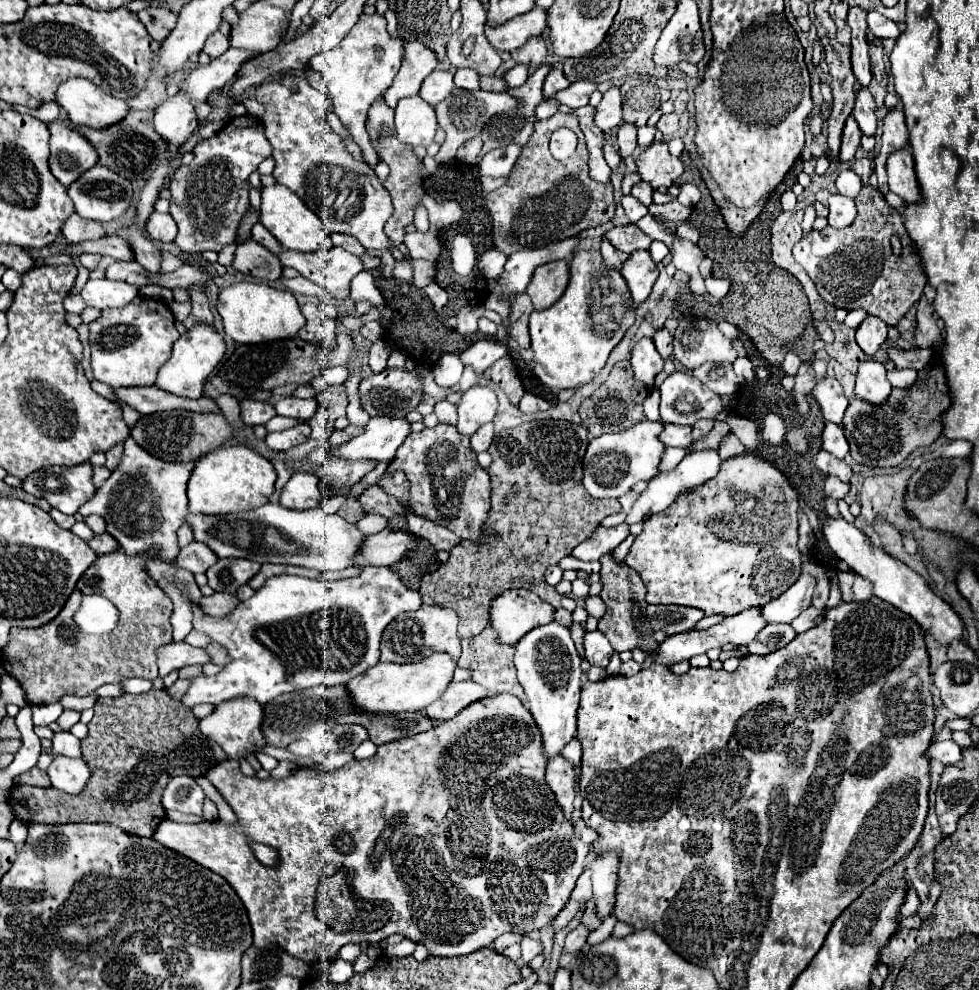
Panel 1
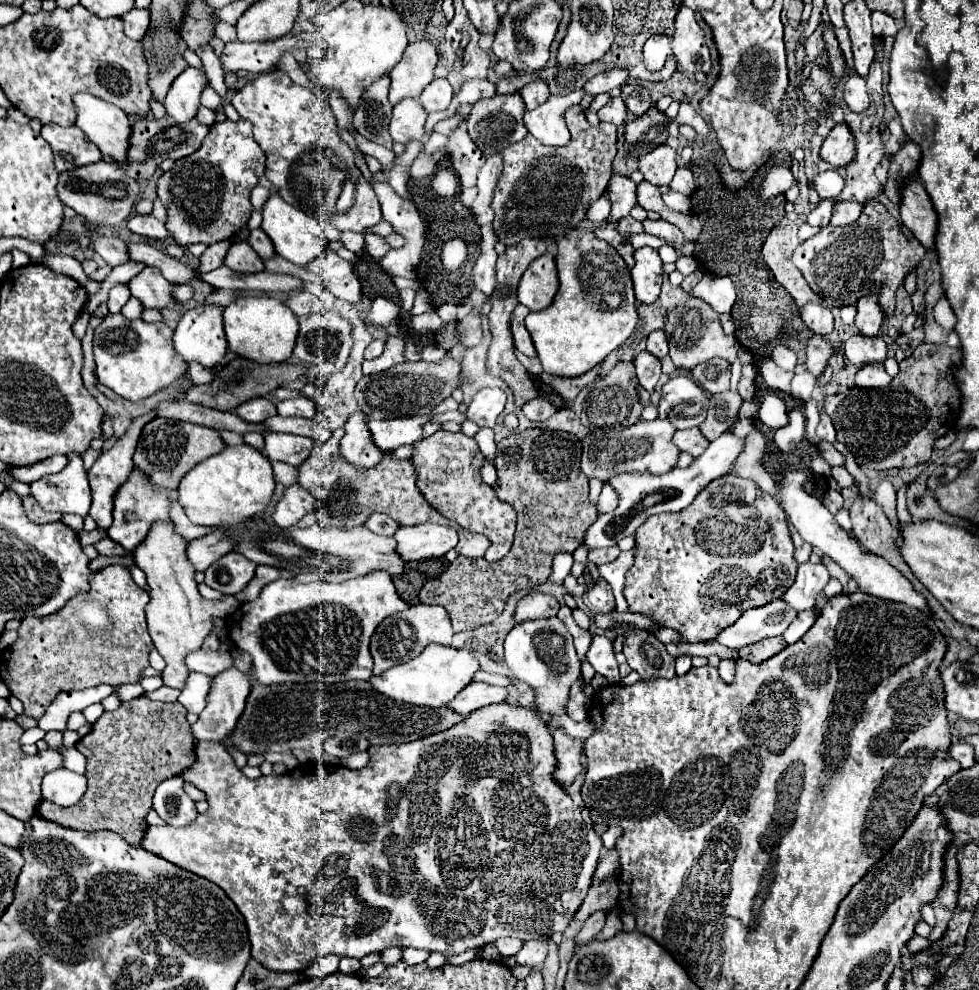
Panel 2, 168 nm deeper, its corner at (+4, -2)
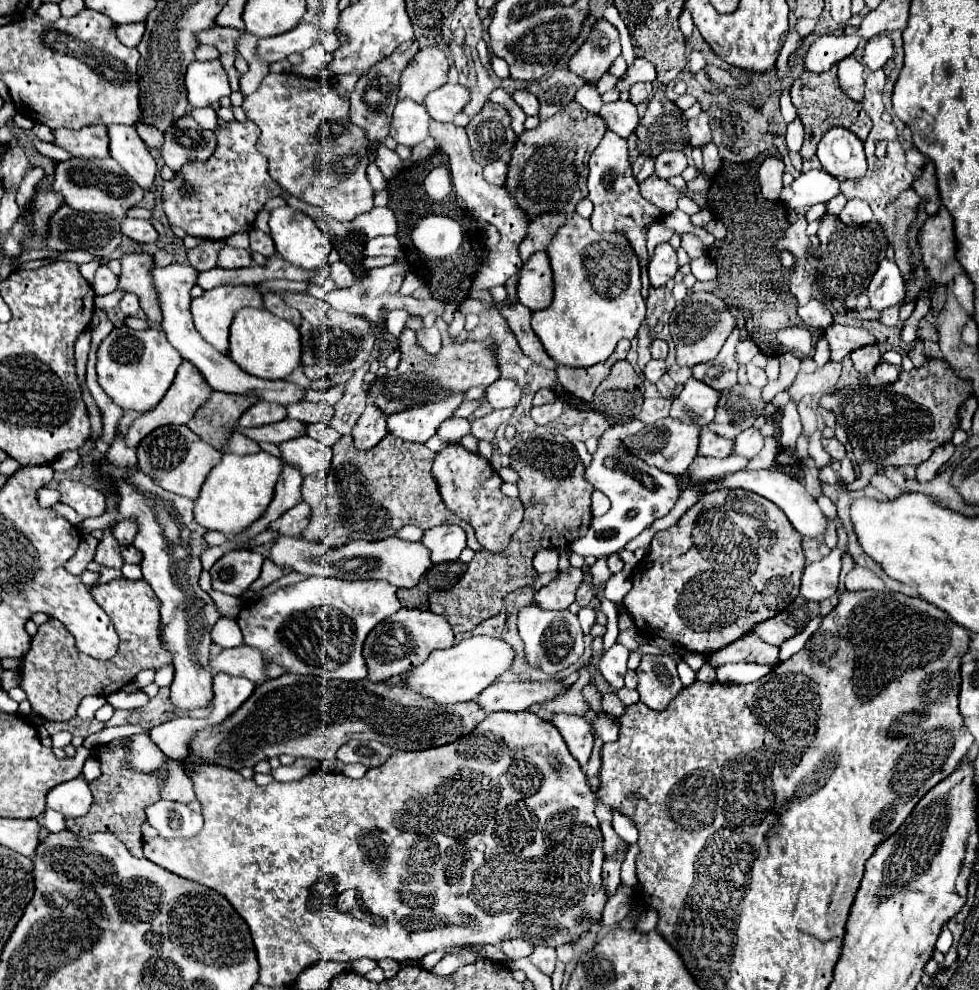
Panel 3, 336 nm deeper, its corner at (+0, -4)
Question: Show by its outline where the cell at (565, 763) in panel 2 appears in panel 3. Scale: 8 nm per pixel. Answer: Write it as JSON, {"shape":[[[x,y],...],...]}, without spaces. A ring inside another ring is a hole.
{"shape":[[[557,713],[549,719],[559,733],[563,735],[569,753],[581,763],[581,767],[587,765],[591,749],[593,749],[593,727],[579,715],[567,715],[567,713]]]}

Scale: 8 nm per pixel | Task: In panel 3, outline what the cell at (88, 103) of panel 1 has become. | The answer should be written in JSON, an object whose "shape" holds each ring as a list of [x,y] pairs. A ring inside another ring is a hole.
{"shape":[[[109,125],[109,139],[111,157],[139,183],[141,189],[151,189],[157,175],[157,163],[135,127]]]}

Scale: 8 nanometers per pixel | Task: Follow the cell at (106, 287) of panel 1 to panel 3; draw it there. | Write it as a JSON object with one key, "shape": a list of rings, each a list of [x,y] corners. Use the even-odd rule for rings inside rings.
{"shape":[[[125,293],[125,297],[121,299],[119,307],[121,307],[121,311],[123,311],[125,315],[135,315],[135,313],[139,311],[139,299],[137,299],[137,295]]]}

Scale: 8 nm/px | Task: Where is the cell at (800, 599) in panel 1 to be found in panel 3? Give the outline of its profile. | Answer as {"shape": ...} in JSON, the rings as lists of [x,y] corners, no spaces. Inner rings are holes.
{"shape":[[[838,528],[837,546],[821,561],[809,563],[803,571],[801,579],[801,595],[807,601],[823,601],[837,593],[839,585],[839,571],[841,571],[841,553],[846,552],[847,533]]]}

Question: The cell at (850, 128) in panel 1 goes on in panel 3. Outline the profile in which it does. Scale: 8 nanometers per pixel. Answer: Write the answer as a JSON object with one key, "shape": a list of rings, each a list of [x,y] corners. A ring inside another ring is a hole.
{"shape":[[[833,127],[823,135],[817,147],[817,159],[823,169],[839,181],[861,179],[867,171],[861,139],[841,127]]]}

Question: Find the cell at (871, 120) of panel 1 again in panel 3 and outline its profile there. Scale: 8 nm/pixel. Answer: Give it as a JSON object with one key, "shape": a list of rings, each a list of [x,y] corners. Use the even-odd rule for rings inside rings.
{"shape":[[[845,57],[841,63],[837,63],[837,79],[841,89],[855,101],[863,99],[865,93],[865,81],[863,81],[863,65],[855,57]]]}

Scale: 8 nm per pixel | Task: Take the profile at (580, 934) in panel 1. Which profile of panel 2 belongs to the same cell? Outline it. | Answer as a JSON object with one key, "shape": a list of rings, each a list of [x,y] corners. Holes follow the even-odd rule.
{"shape":[[[595,911],[595,913],[583,923],[581,931],[579,931],[577,937],[575,937],[575,943],[577,943],[577,945],[583,945],[583,943],[593,941],[595,935],[603,929],[603,925],[605,925],[605,913],[603,913],[603,911]]]}

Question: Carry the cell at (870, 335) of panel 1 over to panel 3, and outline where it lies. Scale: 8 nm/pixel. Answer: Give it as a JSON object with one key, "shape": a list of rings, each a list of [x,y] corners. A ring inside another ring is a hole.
{"shape":[[[877,345],[861,347],[861,349],[853,351],[849,357],[851,357],[851,361],[853,361],[855,371],[857,371],[857,373],[861,373],[861,375],[871,373],[871,371],[881,363],[881,353],[879,353]]]}

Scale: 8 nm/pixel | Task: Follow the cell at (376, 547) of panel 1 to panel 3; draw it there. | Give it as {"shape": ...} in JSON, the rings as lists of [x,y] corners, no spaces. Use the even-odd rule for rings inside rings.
{"shape":[[[439,525],[427,529],[421,543],[431,551],[433,563],[457,561],[461,551],[467,547],[465,531],[459,525]]]}

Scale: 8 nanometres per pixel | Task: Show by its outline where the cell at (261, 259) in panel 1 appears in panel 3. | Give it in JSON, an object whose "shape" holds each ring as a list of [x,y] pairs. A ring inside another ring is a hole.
{"shape":[[[225,245],[225,247],[219,251],[217,267],[237,269],[237,267],[249,267],[249,265],[253,265],[253,261],[251,261],[251,253],[249,253],[247,249],[235,249],[235,247]]]}

